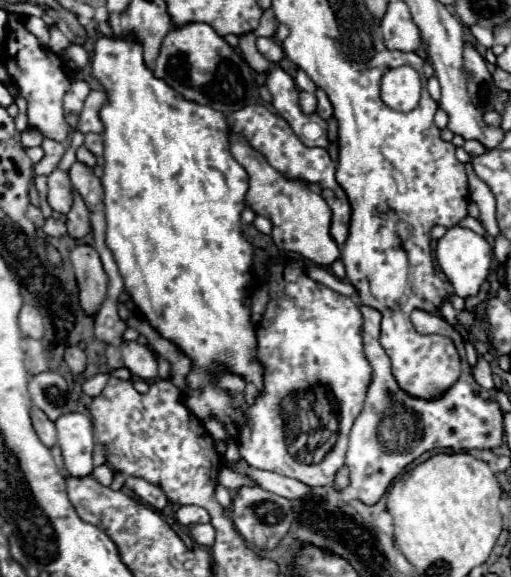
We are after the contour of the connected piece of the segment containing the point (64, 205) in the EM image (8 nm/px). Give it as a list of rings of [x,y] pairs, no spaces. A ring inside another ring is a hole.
[[[55,169],[51,175],[49,175],[49,205],[53,207],[53,211],[59,211],[59,213],[67,213],[71,209],[71,181],[69,181],[69,175],[65,171],[59,171]]]

